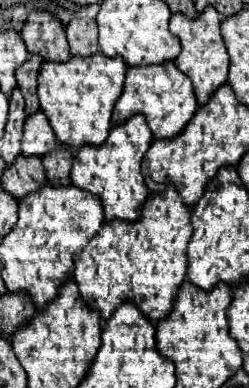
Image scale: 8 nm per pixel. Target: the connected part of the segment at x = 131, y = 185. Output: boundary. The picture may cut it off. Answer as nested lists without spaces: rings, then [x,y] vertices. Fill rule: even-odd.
[[[133,118],[133,122],[127,122],[125,126],[113,126],[109,142],[105,142],[105,146],[97,146],[97,150],[79,150],[75,154],[71,184],[99,196],[105,210],[105,220],[139,220],[141,206],[147,200],[147,186],[141,176],[141,162],[151,142],[153,134],[149,134],[145,118]]]

